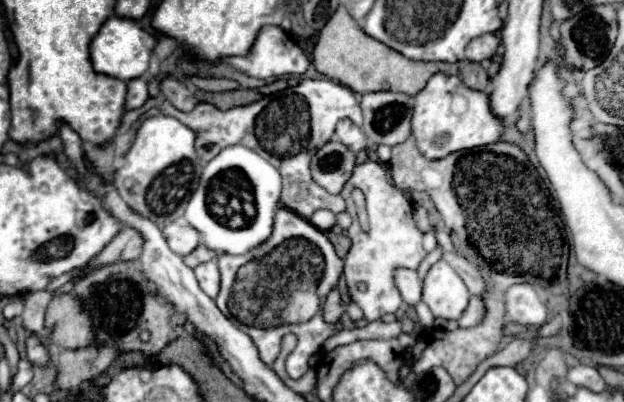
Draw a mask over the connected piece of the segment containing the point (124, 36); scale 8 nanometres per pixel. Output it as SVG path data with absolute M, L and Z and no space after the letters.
M110 16L100 32L94 36L92 44L90 44L90 56L92 56L92 64L96 72L120 78L120 80L132 80L132 78L140 78L150 64L150 54L156 46L156 38L146 32L136 20L130 18L120 18L120 16Z

